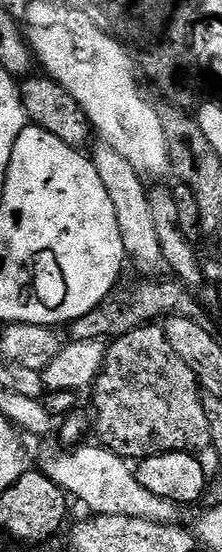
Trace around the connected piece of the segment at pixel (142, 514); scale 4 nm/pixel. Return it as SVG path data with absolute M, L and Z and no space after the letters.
M99 444L84 445L68 448L65 454L50 455L42 463L44 475L50 480L54 480L54 484L61 486L64 493L75 501L77 498L82 505L89 506L92 509L89 511L93 515L130 516L131 518L145 518L151 522L165 524L177 521L177 503L167 502L146 492L146 488L142 488L142 484L138 484L133 467L125 459L117 456L112 450L105 450Z

